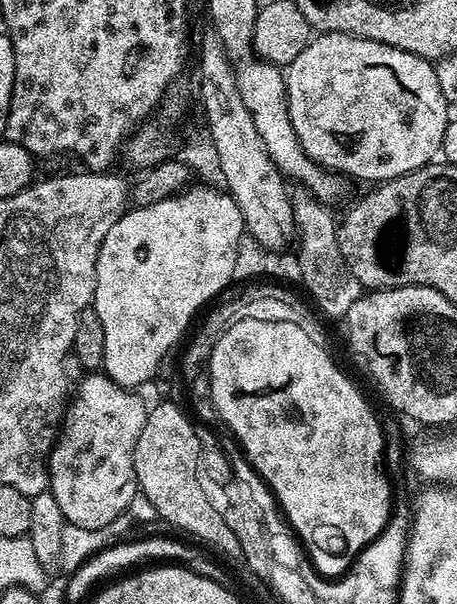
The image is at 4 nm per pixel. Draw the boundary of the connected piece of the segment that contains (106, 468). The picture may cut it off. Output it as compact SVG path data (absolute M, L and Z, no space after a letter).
M105 373L85 377L69 400L58 438L50 448L48 490L55 495L66 523L102 531L109 523L117 524L132 497L139 494L134 454L148 403L138 396L137 390L114 383Z

